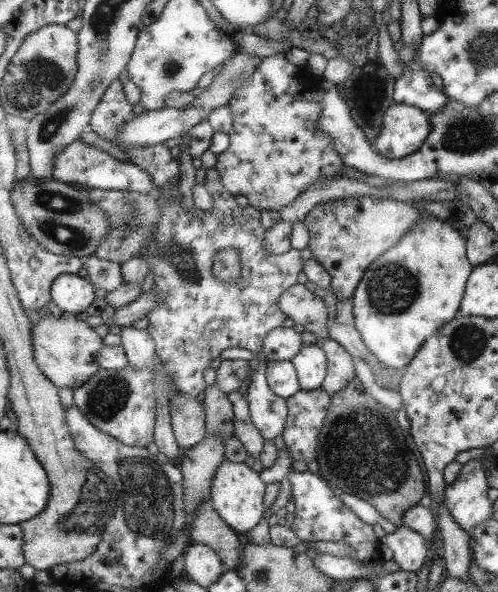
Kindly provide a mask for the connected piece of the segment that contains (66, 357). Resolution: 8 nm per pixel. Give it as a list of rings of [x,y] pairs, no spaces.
[[[49,312],[33,315],[33,343],[35,357],[41,371],[60,389],[78,389],[88,384],[100,371],[99,354],[105,347],[103,338],[90,328],[86,320],[78,320],[74,315],[65,314],[56,318]]]

